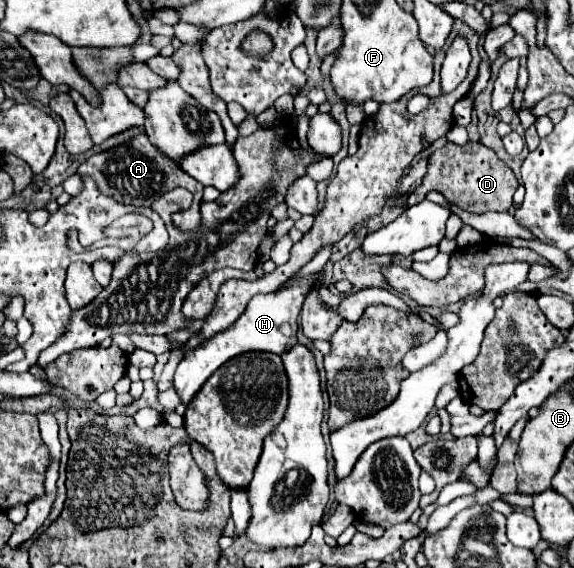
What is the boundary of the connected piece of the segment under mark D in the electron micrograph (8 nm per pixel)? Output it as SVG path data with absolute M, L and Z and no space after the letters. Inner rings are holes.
M446 143L442 149L436 149L430 155L428 171L422 179L422 185L408 195L408 205L420 203L430 189L444 193L444 197L462 210L470 213L506 213L513 204L514 191L518 189L516 175L508 165L504 165L496 153L482 143L468 143L464 147Z

